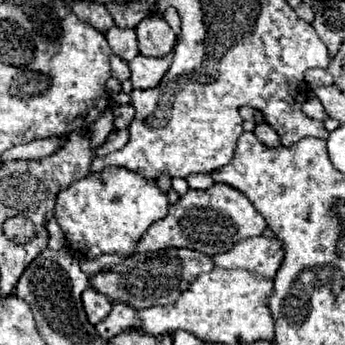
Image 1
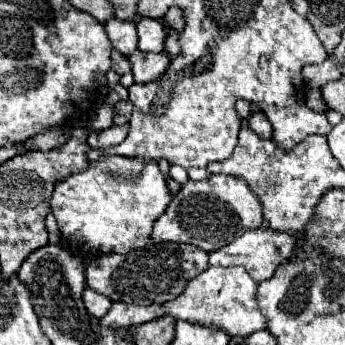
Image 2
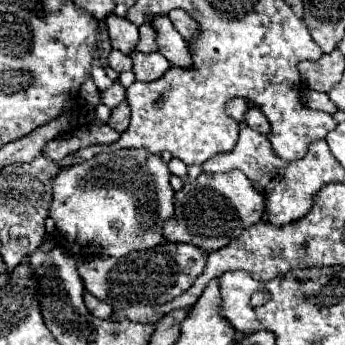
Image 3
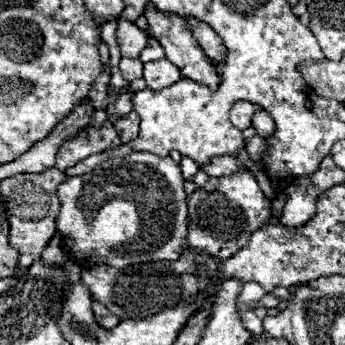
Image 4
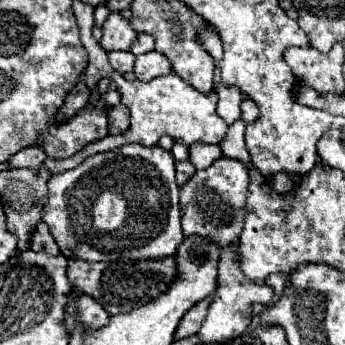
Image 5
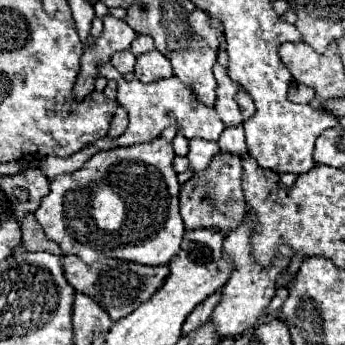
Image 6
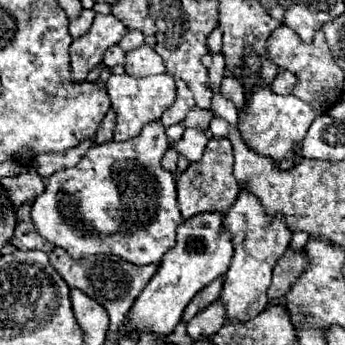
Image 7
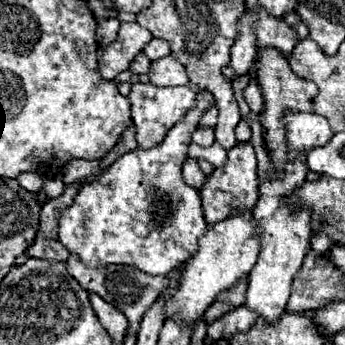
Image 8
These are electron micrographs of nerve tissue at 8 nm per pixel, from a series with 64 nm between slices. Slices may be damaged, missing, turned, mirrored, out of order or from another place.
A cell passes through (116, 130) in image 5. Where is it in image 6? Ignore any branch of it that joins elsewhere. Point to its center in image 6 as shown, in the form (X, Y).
(119, 123)

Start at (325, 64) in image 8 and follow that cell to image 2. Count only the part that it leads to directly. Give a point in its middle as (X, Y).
(315, 76)

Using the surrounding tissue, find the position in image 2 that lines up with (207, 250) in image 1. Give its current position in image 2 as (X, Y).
(205, 244)

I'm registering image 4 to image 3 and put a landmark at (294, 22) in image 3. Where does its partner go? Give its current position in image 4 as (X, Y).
(304, 30)

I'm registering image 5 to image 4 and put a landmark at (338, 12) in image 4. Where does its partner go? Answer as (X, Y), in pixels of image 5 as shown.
(328, 4)

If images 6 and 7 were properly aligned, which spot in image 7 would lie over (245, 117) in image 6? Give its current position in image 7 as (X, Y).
(237, 109)

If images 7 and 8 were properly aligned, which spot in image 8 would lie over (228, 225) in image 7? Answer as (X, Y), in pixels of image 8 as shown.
(249, 237)

